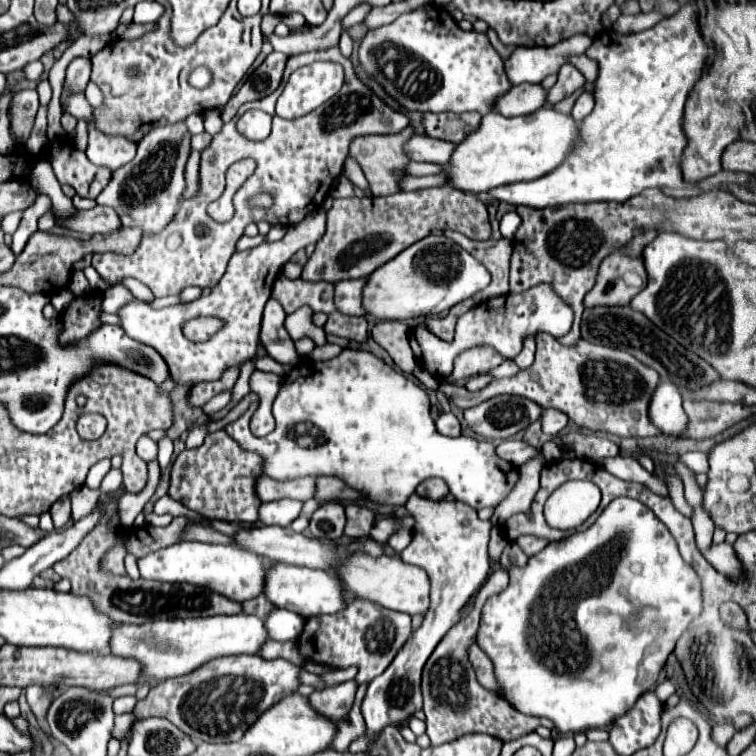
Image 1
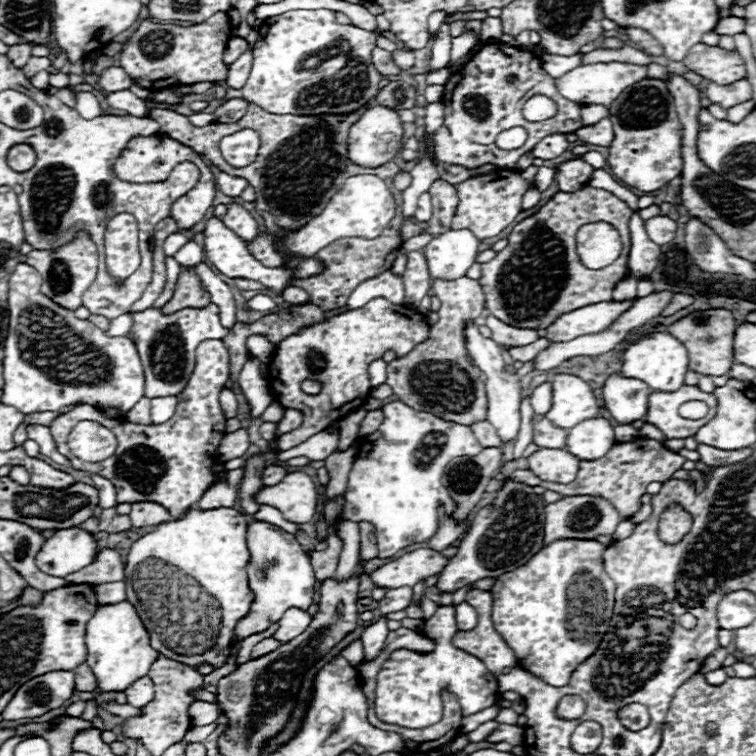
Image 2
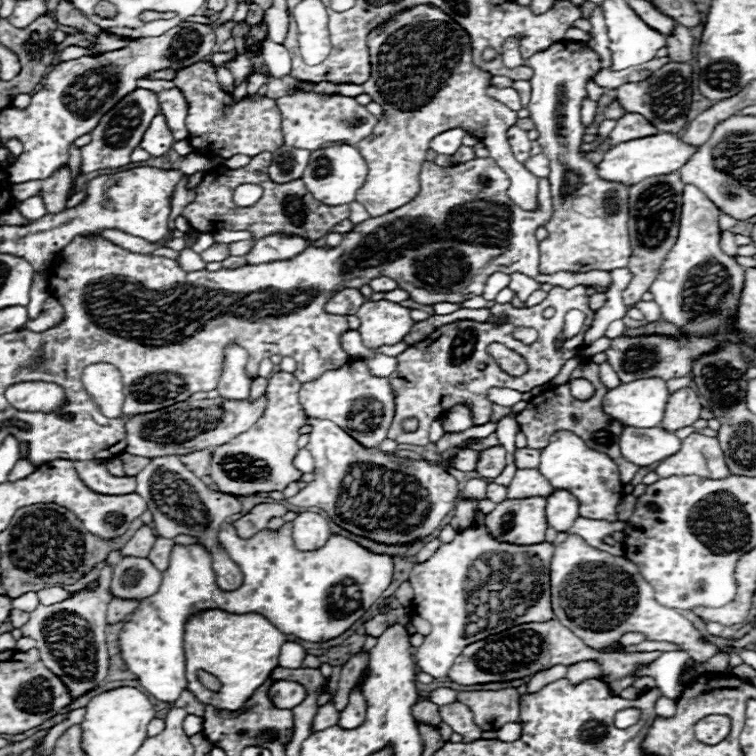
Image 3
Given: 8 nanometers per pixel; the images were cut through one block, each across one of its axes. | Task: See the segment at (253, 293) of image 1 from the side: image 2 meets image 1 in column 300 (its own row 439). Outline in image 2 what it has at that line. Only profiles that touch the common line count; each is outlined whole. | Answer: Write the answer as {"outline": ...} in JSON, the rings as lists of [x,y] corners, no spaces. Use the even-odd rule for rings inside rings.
{"outline":[[[236,430],[236,432],[224,434],[224,438],[218,444],[218,460],[226,462],[226,460],[232,460],[232,458],[244,456],[248,444],[250,444],[250,440],[248,440],[246,430]]]}

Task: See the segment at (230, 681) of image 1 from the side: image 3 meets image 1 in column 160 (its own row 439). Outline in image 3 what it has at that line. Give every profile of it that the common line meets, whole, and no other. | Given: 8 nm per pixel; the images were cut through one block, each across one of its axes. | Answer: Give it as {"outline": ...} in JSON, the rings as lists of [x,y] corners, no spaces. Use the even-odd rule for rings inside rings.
{"outline":[[[692,432],[688,438],[682,440],[680,450],[674,456],[662,460],[656,468],[660,478],[676,474],[676,476],[702,476],[720,480],[730,476],[730,470],[724,462],[724,452],[716,438],[704,436],[700,432]]]}

